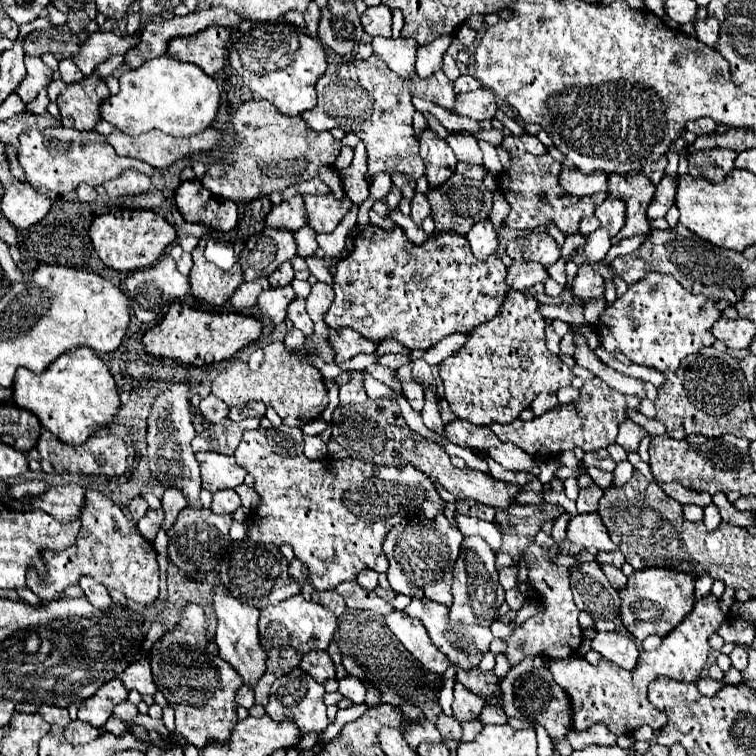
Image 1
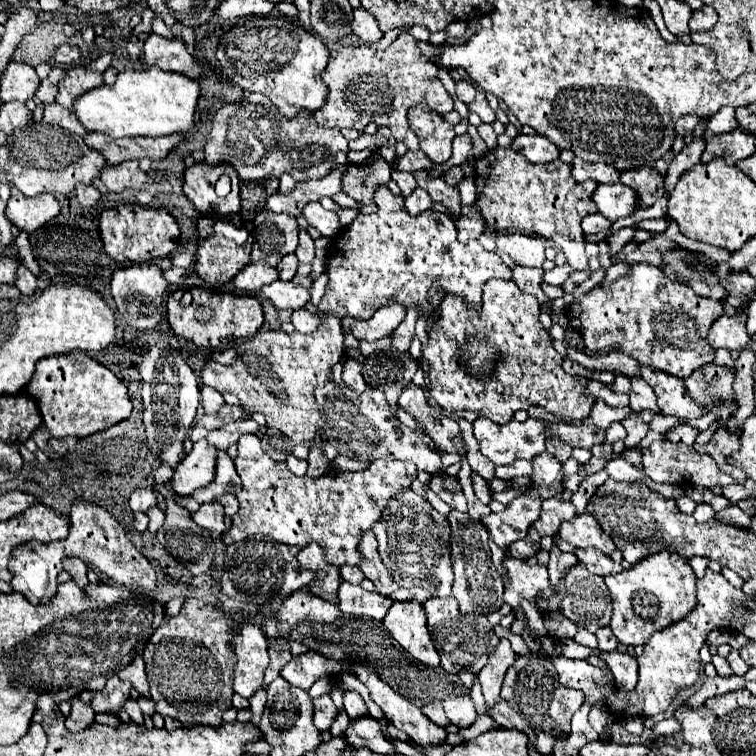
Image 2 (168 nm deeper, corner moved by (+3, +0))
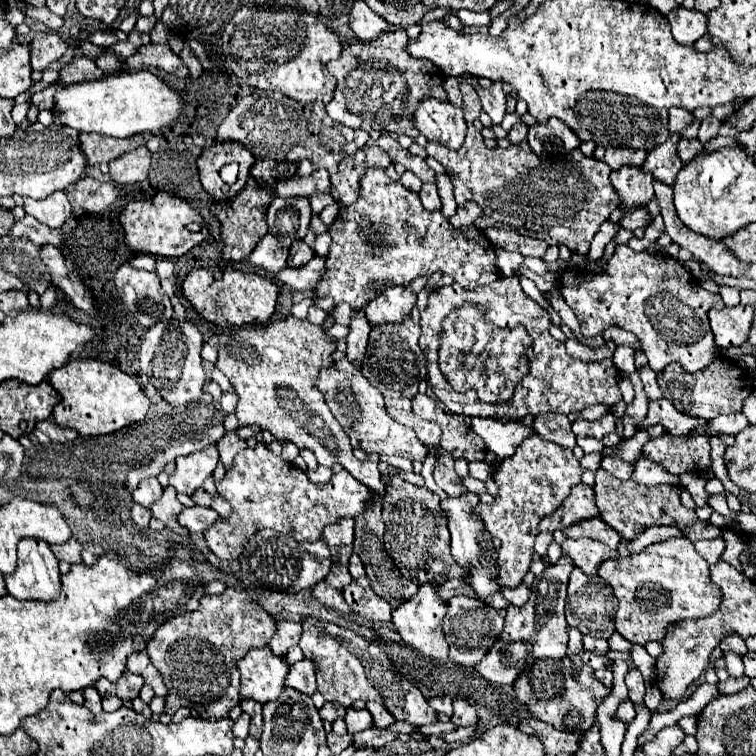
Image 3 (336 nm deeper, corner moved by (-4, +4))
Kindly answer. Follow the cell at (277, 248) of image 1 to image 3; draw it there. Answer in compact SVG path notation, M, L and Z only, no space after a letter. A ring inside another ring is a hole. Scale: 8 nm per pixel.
M275 197L267 209L269 233L275 233L285 247L305 237L311 223L311 205L307 197L293 197L291 201Z

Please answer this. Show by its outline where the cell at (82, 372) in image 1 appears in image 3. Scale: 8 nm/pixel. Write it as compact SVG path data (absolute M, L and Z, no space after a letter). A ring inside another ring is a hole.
M71 359L65 367L51 371L49 383L61 395L61 403L53 409L55 423L59 427L75 429L81 437L109 435L139 423L145 419L151 405L149 397L131 375L95 359Z

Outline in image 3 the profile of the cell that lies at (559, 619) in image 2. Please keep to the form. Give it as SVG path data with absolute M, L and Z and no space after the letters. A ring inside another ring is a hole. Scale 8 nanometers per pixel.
M569 629L569 651L567 651L569 657L573 657L573 655L577 655L577 653L583 651L581 637L583 637L583 635L581 635L577 629Z

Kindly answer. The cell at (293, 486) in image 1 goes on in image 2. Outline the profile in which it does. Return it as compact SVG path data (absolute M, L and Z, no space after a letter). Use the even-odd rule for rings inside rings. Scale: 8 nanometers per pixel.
M242 435L236 445L238 457L234 465L242 479L242 491L236 495L240 511L234 515L230 531L222 535L224 543L238 543L256 533L298 549L318 543L324 549L324 559L334 567L358 567L360 561L364 561L358 551L360 533L372 529L372 525L380 521L380 513L388 507L388 501L396 493L408 491L418 475L416 465L408 461L378 459L362 473L344 471L338 475L298 477L286 469L284 461L274 461L262 451L258 435Z

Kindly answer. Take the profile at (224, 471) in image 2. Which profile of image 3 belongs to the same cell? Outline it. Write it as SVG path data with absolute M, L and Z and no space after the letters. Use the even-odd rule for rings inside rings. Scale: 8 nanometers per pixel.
M227 433L227 435L223 435L223 439L217 441L217 449L219 449L221 463L223 463L225 467L231 467L235 453L243 451L245 447L247 447L245 439L241 439L237 433Z

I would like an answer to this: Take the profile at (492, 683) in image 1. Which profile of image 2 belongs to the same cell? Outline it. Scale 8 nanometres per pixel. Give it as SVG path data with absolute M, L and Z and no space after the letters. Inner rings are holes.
M500 699L500 701L498 701L496 705L492 705L492 707L486 705L486 715L490 715L490 717L492 717L496 723L500 723L504 729L518 729L518 731L524 731L530 741L536 739L532 727L530 727L504 699Z

